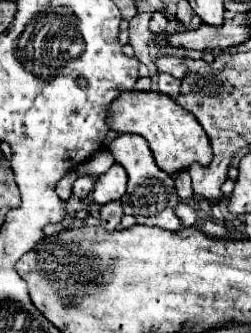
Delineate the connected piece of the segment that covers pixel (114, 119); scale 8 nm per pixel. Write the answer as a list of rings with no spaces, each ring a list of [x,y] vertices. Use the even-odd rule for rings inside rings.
[[[128,90],[118,94],[118,98],[108,106],[108,126],[116,132],[130,132],[146,138],[148,146],[154,152],[156,164],[164,172],[170,172],[170,176],[174,176],[182,168],[188,168],[192,162],[200,162],[206,166],[212,160],[212,148],[208,136],[200,128],[198,120],[194,120],[190,112],[178,106],[172,96],[162,92]]]

